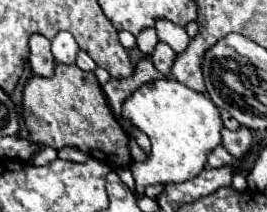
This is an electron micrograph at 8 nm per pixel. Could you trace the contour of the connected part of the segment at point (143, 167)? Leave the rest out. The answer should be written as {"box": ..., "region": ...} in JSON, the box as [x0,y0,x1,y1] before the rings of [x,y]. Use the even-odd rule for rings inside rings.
{"box":[118,78,222,196],"region":[[[168,78],[142,84],[124,102],[118,122],[126,132],[132,132],[136,128],[144,132],[152,142],[152,156],[140,164],[130,166],[140,196],[144,196],[144,188],[150,184],[188,182],[190,178],[198,176],[206,166],[208,152],[222,142],[222,120],[214,102],[204,94],[198,94],[184,84]]]}

